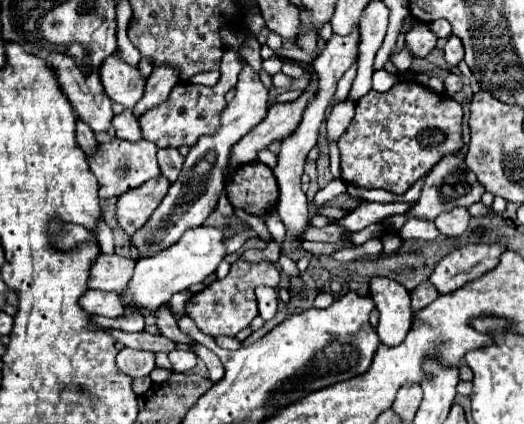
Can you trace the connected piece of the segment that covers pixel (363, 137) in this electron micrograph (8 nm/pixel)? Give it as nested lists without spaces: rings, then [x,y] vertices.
[[[399,81],[389,91],[369,91],[355,105],[355,117],[339,139],[341,179],[365,189],[387,189],[403,195],[417,179],[425,177],[445,155],[463,149],[461,103],[435,93],[417,81]]]

